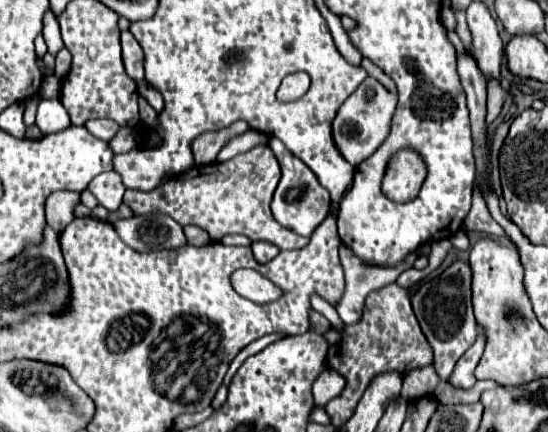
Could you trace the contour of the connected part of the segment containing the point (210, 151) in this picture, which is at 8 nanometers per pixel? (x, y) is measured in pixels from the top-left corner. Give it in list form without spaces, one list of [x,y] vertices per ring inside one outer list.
[[[242,120],[234,122],[232,126],[224,128],[224,130],[218,130],[218,132],[206,132],[206,134],[200,134],[194,142],[192,142],[192,150],[194,150],[194,162],[198,166],[202,164],[212,164],[216,162],[216,156],[220,152],[220,148],[226,144],[226,140],[234,134],[242,134],[242,132],[248,132],[250,126],[244,124]]]

